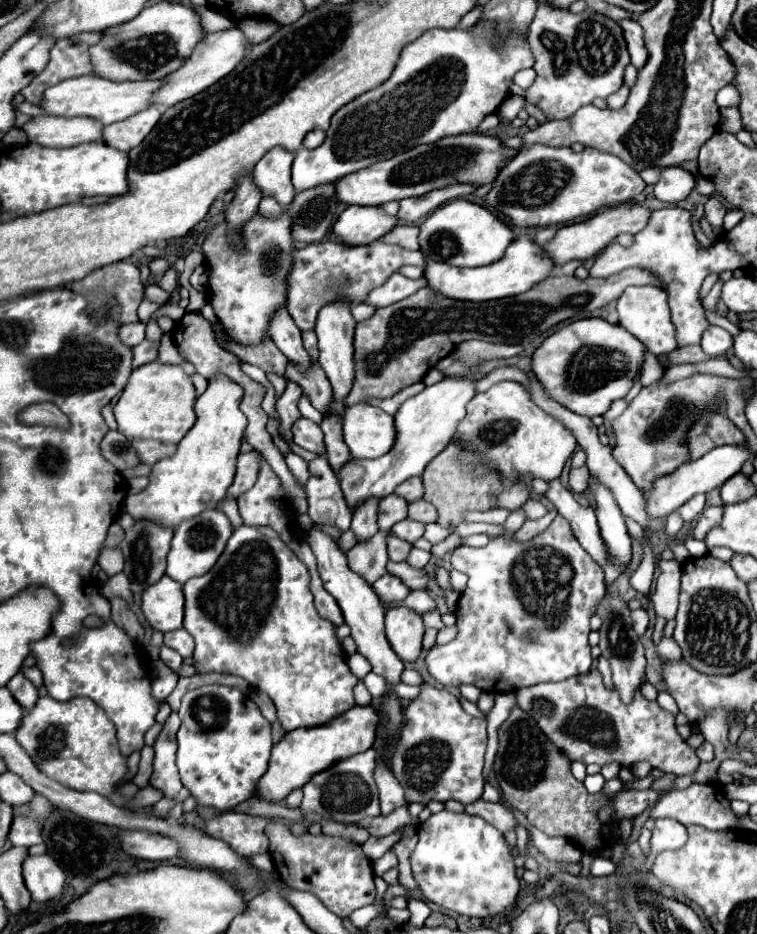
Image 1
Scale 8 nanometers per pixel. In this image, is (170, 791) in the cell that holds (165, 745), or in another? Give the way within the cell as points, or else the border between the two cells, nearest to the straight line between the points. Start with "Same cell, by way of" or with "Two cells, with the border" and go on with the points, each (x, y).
Same cell, by way of (171, 782)

